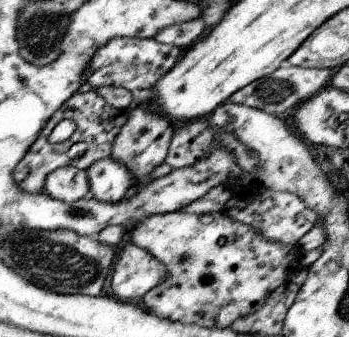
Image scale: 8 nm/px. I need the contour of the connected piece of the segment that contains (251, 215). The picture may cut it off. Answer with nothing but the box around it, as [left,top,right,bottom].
[222,190,318,246]

